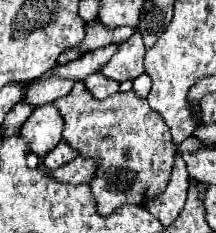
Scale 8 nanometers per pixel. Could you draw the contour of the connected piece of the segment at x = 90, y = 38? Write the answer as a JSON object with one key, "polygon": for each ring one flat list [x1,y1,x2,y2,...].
{"polygon":[[99,19,87,23,85,27,85,39,76,47,63,52,57,59,56,65,66,64,80,58,89,51,95,51,99,47,111,45,111,43,123,43,133,35,133,27,119,27,115,31,105,29]]}

